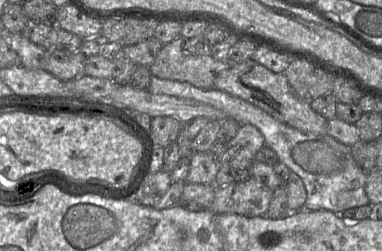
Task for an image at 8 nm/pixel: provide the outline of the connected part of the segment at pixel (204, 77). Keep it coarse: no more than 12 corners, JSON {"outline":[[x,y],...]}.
{"outline":[[184,38],[163,44],[152,76],[213,88],[230,65],[184,50]]}

